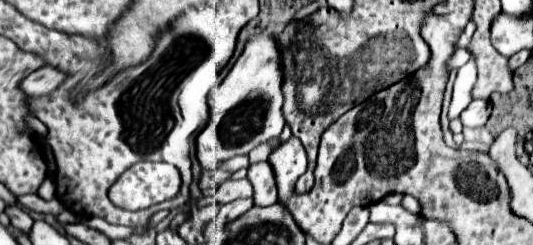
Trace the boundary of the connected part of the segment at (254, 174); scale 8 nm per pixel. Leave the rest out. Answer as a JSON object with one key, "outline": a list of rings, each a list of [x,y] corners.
{"outline":[[[257,162],[249,166],[249,174],[247,178],[253,184],[253,198],[257,206],[269,206],[275,204],[275,196],[277,196],[277,182],[275,182],[275,172],[271,168],[269,162]]]}

